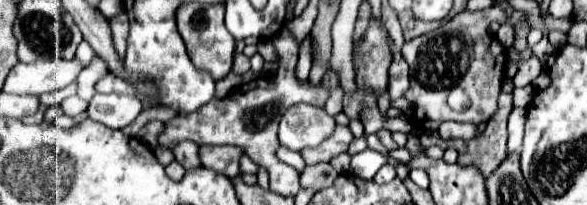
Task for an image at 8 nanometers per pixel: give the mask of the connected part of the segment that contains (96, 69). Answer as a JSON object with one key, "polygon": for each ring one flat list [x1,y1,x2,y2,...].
{"polygon":[[95,57,93,65,89,65,85,71,81,71,79,77,77,77,77,83,79,83,77,95,85,101,91,101,91,97,95,95,95,93,91,93,91,89,97,83,97,79,101,77,101,73,105,73,105,71,107,71,107,67,103,65,103,61,99,57]]}

